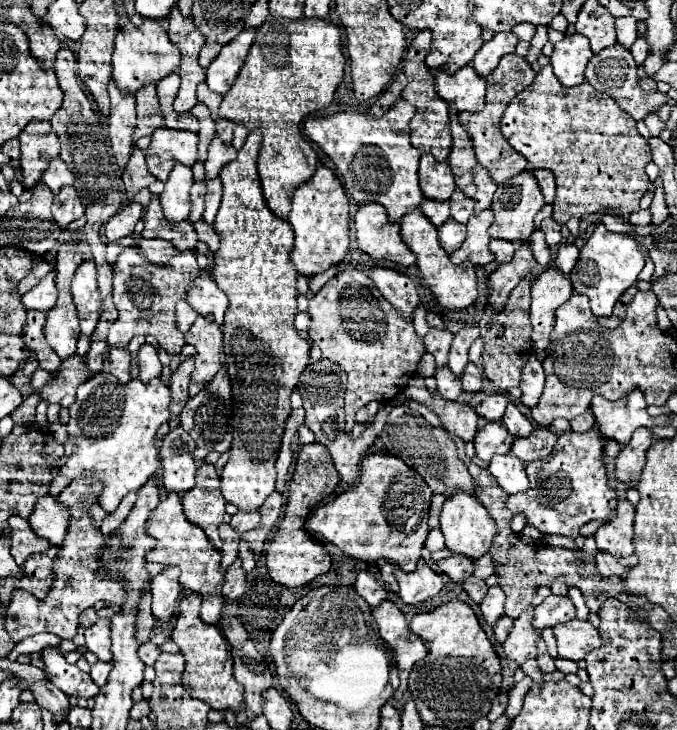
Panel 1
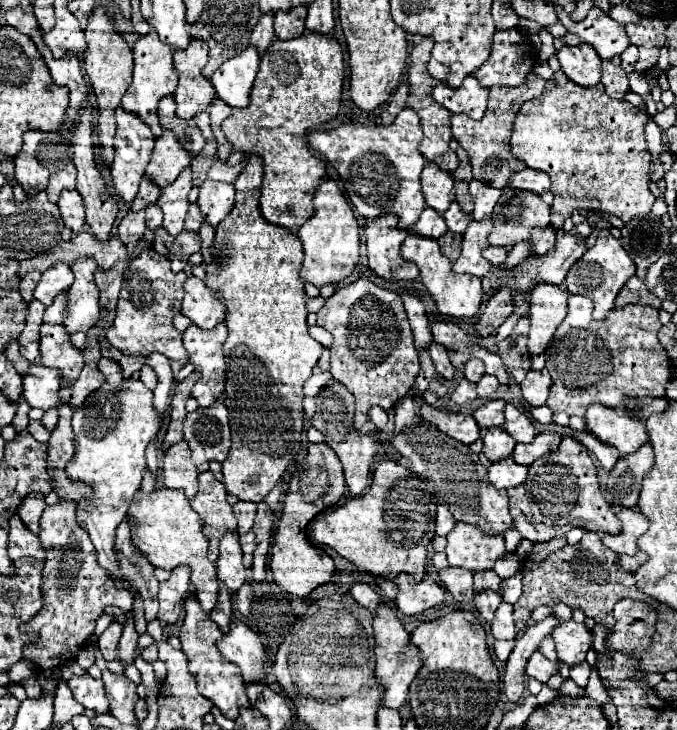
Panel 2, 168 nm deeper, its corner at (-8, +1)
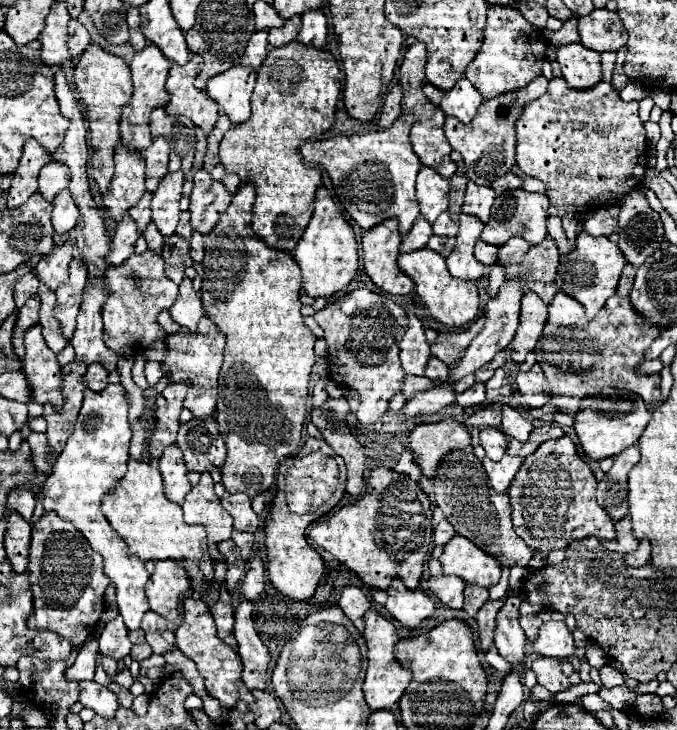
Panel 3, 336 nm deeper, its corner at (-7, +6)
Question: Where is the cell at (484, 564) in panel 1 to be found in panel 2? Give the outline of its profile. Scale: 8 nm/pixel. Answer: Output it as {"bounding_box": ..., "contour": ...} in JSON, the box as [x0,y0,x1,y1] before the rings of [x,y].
{"bounding_box":[474,569,500,591],"contour":[[[488,569],[488,571],[476,571],[474,573],[474,591],[484,591],[484,589],[494,589],[498,591],[500,589],[500,577],[494,569]]]}

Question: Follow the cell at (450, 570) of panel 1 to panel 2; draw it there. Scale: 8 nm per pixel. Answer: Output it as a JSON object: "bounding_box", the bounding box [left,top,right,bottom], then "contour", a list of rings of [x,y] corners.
{"bounding_box":[438,567,474,603],"contour":[[[448,567],[438,573],[440,583],[452,593],[456,601],[466,601],[470,603],[474,597],[474,581],[472,581],[472,571],[462,569],[462,567]]]}

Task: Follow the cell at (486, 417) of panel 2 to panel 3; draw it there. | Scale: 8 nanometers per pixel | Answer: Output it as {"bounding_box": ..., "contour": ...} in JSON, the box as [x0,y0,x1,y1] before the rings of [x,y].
{"bounding_box":[465,406,501,428],"contour":[[[485,406],[485,408],[479,408],[473,416],[467,418],[465,426],[477,426],[477,428],[499,428],[499,416],[501,408],[495,408],[495,406]]]}

